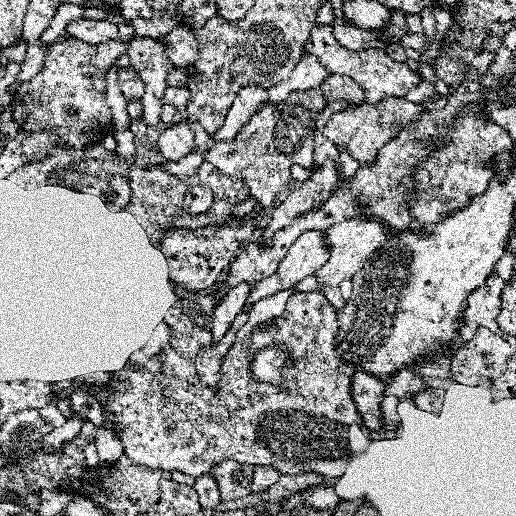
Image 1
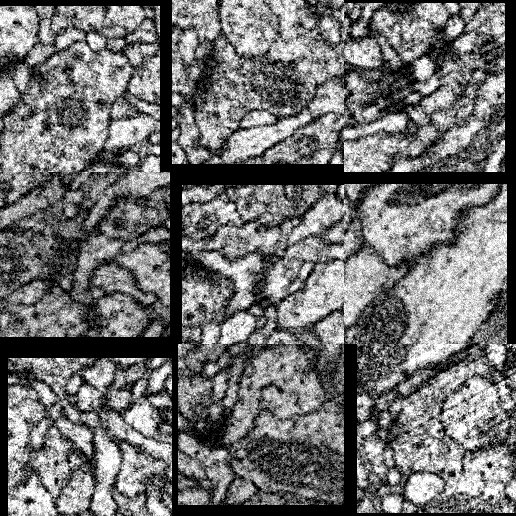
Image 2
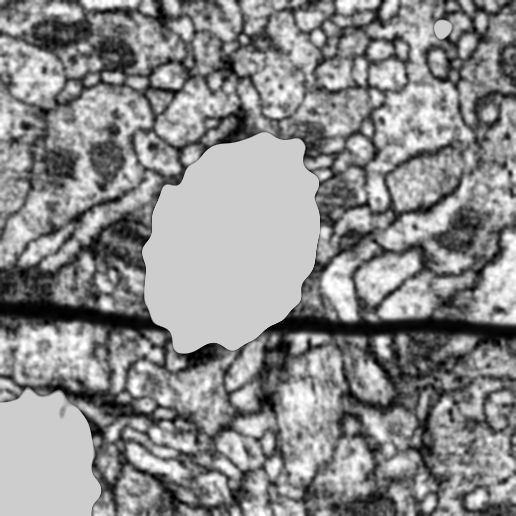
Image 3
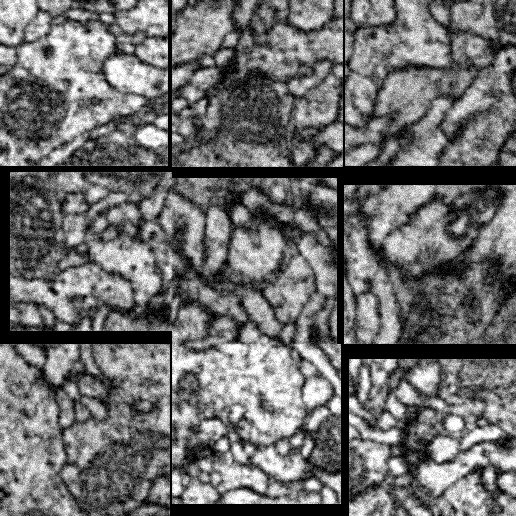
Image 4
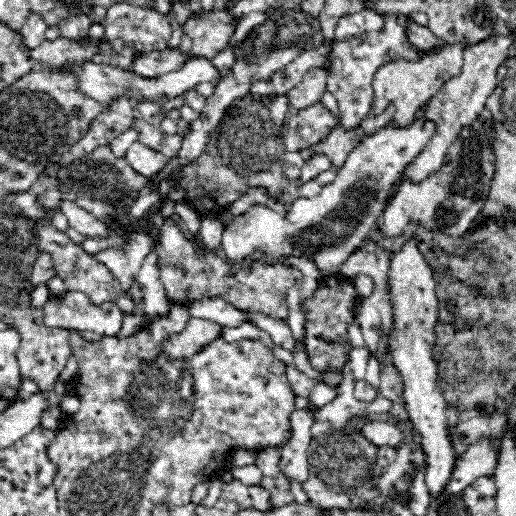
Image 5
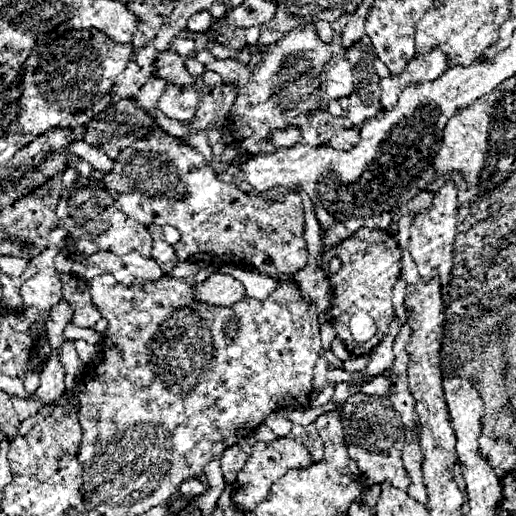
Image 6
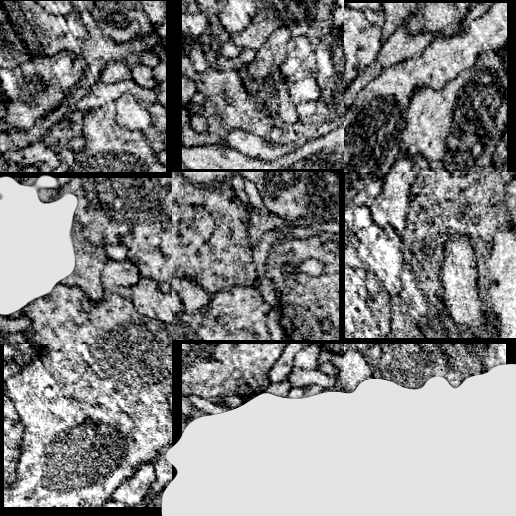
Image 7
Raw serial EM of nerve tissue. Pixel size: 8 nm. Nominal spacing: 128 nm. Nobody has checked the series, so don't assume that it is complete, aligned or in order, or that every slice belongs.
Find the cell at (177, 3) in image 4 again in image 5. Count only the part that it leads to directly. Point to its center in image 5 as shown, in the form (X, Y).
(177, 29)

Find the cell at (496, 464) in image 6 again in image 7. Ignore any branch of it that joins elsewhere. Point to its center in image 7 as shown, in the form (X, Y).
(354, 373)

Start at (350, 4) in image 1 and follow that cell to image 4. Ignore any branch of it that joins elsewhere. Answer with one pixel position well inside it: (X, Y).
(378, 9)

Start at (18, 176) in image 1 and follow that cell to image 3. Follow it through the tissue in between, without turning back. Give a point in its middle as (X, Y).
(91, 152)

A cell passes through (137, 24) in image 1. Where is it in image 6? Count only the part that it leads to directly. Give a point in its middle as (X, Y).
(153, 12)

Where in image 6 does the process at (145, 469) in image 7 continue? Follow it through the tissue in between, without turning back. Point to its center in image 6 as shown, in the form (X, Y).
(157, 515)

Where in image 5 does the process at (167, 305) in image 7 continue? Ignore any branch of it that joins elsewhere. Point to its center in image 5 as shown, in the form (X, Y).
(200, 332)

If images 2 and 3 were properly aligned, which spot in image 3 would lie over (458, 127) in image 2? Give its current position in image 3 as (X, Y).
(495, 167)

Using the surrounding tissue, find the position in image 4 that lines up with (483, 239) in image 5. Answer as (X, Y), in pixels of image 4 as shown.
(500, 247)

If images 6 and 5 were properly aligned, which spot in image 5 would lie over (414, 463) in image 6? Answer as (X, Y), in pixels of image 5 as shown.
(386, 501)

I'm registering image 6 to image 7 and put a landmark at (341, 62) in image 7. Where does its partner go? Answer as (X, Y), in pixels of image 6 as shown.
(367, 54)

